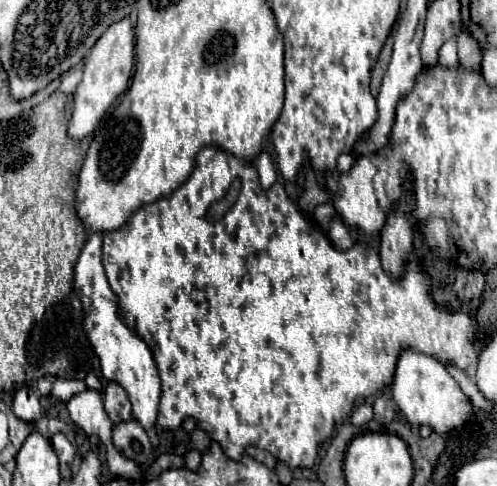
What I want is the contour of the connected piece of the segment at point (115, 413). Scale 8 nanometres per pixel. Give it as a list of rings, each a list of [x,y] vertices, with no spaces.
[[[108,383],[104,389],[104,409],[108,413],[108,417],[112,419],[112,423],[118,421],[128,421],[132,417],[132,409],[130,409],[130,401],[126,391],[118,385],[118,383]]]

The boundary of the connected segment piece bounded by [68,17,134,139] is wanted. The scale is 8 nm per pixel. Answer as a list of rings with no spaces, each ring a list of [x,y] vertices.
[[[128,17],[122,21],[116,21],[102,33],[102,37],[96,41],[94,49],[90,51],[90,57],[84,65],[84,77],[74,93],[74,113],[70,119],[70,137],[82,139],[90,135],[106,109],[116,101],[118,95],[122,95],[128,87],[128,81],[132,77],[132,67],[134,67],[134,31],[132,23]]]

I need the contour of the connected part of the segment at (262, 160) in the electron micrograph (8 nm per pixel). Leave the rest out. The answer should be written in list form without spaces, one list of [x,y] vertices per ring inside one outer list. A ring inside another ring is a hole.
[[[260,151],[260,155],[256,157],[256,167],[258,167],[258,173],[260,173],[260,185],[262,185],[264,191],[268,191],[276,181],[276,169],[272,165],[268,151]]]

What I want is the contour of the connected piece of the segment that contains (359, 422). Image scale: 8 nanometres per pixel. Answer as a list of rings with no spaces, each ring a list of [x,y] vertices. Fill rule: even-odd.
[[[360,403],[360,405],[352,411],[352,423],[354,423],[356,427],[364,427],[370,419],[372,419],[372,405],[370,405],[370,403]]]

